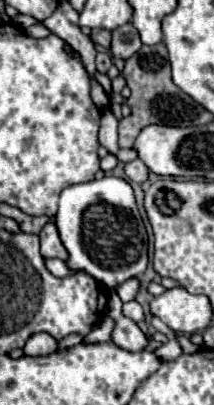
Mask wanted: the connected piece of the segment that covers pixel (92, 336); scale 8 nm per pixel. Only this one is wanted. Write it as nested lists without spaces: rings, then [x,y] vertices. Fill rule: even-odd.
[[[108,315],[94,327],[94,331],[90,331],[84,337],[84,343],[106,343],[112,337],[112,329],[114,329],[114,319],[110,319]]]

